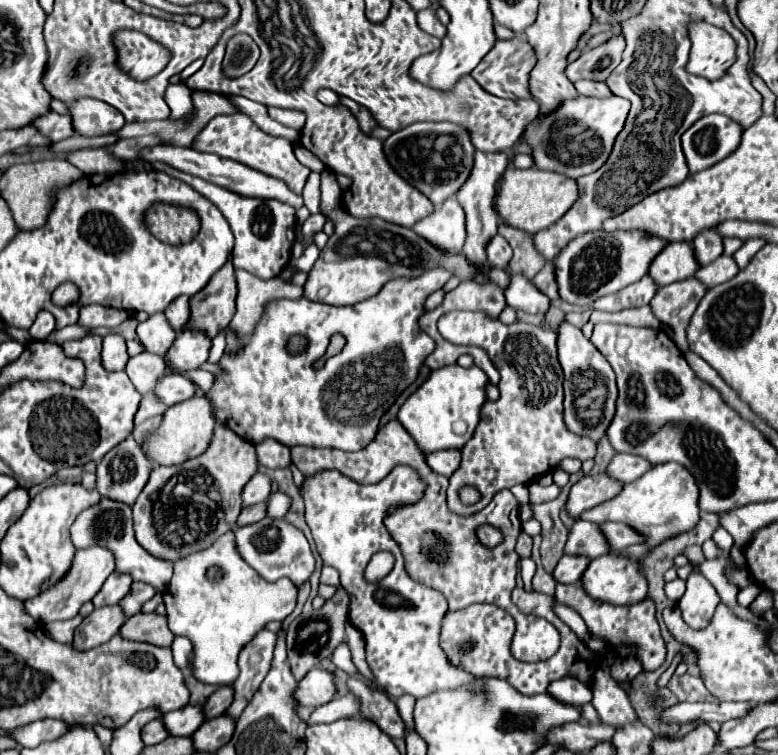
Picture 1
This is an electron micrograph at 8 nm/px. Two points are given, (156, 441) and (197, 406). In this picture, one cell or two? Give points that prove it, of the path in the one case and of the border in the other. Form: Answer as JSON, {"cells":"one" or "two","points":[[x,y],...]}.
{"cells":"one","points":[[182,433]]}

